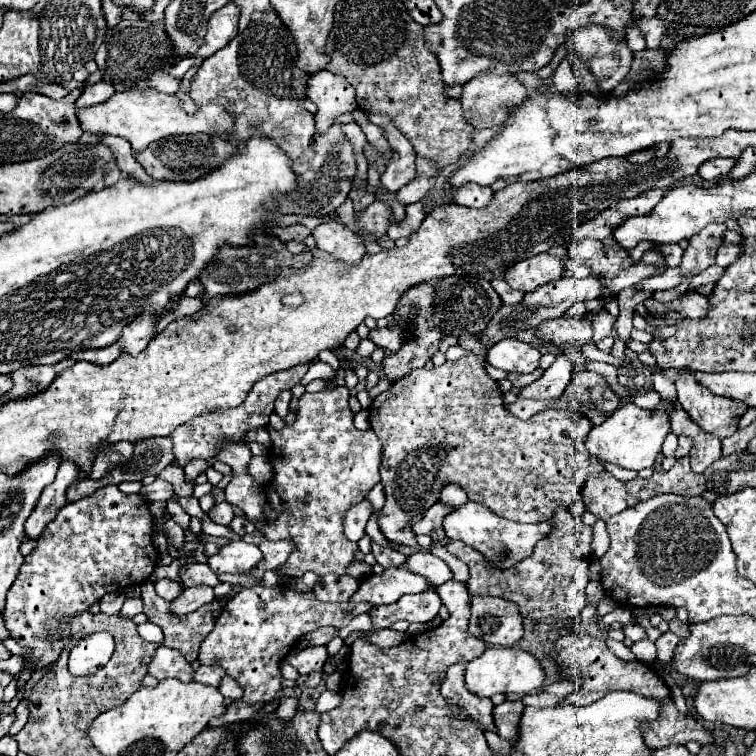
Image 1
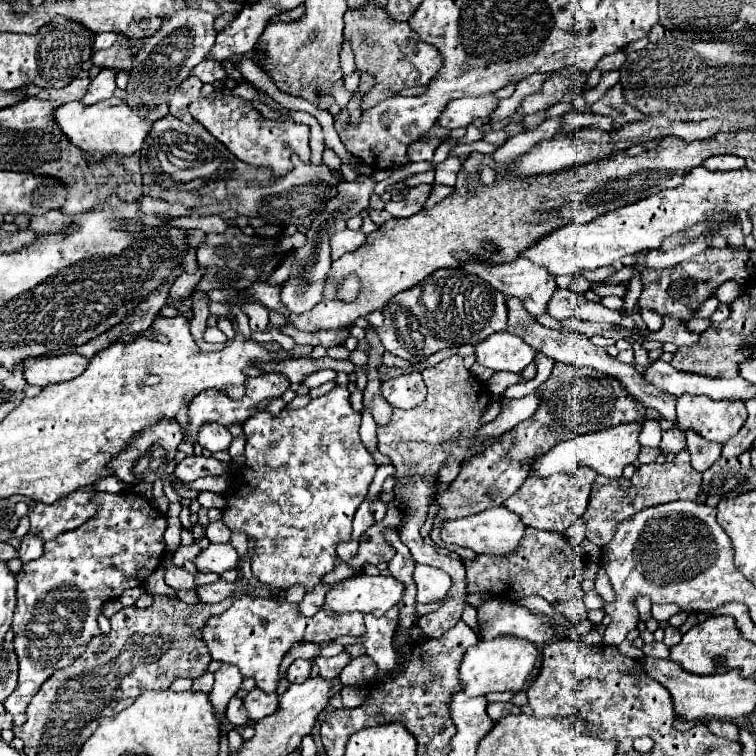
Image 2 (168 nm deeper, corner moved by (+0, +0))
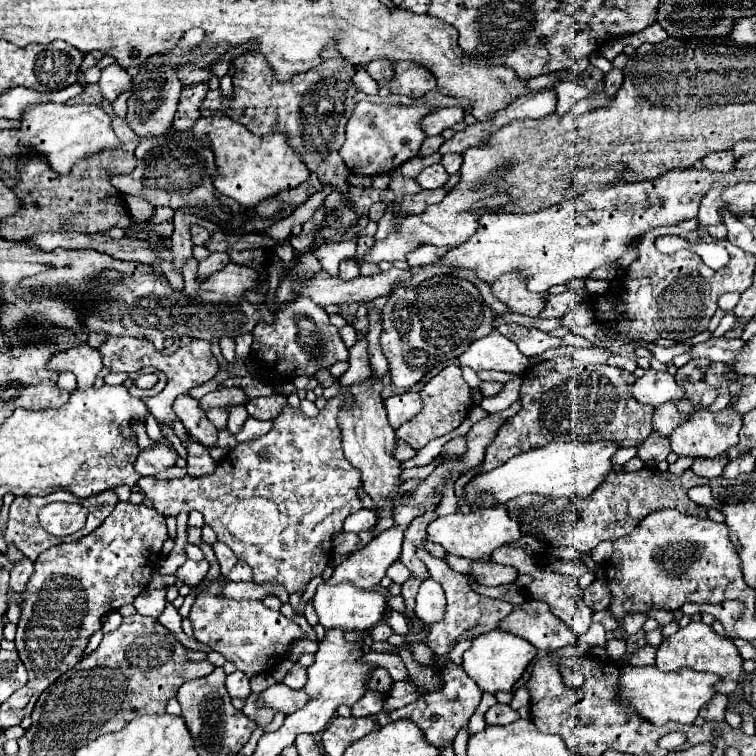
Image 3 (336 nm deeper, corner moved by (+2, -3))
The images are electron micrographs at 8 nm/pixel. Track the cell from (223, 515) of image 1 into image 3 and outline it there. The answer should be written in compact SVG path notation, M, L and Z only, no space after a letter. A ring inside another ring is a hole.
M215 541L213 543L213 551L215 551L215 555L217 555L217 559L219 559L219 565L221 565L221 575L223 577L227 577L227 573L233 569L233 565L237 563L237 557L235 557L235 553L223 543L223 541Z

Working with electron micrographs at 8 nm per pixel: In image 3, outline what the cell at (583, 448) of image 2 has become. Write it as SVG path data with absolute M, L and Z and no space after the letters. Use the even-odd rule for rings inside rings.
M597 441L597 443L549 443L547 447L539 447L535 451L517 455L509 459L505 465L489 471L479 473L465 485L465 503L471 507L479 505L479 497L483 493L491 493L497 505L507 503L507 499L515 499L523 493L539 493L549 497L583 497L591 495L597 489L607 473L611 471L613 463L611 457L617 451L615 441Z

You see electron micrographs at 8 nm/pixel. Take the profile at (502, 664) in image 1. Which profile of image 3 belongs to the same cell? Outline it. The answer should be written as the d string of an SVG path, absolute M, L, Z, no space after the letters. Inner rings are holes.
M499 629L491 631L491 633L483 633L479 635L471 649L467 649L463 653L463 669L467 671L467 675L479 685L481 691L485 693L497 693L497 691L511 691L513 685L517 683L517 679L523 675L525 667L531 663L531 659L537 655L537 649L511 633L503 633Z

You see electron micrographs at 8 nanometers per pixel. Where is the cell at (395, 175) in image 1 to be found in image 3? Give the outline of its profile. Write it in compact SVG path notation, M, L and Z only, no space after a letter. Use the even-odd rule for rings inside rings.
M441 135L427 137L427 139L423 141L423 145L421 145L419 153L421 153L423 157L427 157L427 155L435 153L435 151L439 151L439 147L441 147L441 143L443 143L443 141L445 141L445 139L443 139Z

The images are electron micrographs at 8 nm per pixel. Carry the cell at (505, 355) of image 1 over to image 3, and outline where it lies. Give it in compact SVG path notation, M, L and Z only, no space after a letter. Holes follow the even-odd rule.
M499 331L475 341L463 355L459 355L459 361L473 371L493 369L503 373L525 373L529 365L529 359L517 349L517 345Z

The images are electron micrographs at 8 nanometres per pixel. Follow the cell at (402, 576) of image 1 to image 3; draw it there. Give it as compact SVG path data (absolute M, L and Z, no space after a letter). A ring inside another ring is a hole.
M343 581L337 585L323 583L317 587L317 593L313 597L313 607L319 615L319 623L325 629L371 629L375 623L381 621L385 609L387 609L387 597L385 593L377 589L361 589L351 581Z

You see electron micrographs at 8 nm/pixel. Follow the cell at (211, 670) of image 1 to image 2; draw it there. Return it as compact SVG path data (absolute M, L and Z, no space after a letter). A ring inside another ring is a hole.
M223 664L223 666L215 672L215 686L213 686L213 692L211 692L209 700L211 700L211 704L213 704L215 716L219 718L219 728L221 728L221 734L223 734L223 736L227 734L225 708L227 708L229 698L235 696L235 694L241 690L241 682L243 682L243 676L241 676L241 672L239 672L237 666Z

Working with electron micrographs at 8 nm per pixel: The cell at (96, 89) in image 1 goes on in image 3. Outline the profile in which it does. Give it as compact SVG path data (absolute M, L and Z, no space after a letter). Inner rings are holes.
M113 63L105 69L101 69L101 79L97 85L103 93L103 99L113 103L121 93L131 89L131 77L127 75L127 71L121 65Z

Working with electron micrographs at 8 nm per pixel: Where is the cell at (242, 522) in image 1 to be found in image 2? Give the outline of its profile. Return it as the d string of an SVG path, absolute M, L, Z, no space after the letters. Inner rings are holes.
M243 532L241 534L233 534L231 544L233 544L233 548L237 548L239 560L245 560L245 556L247 556L247 538L245 538L245 534Z

